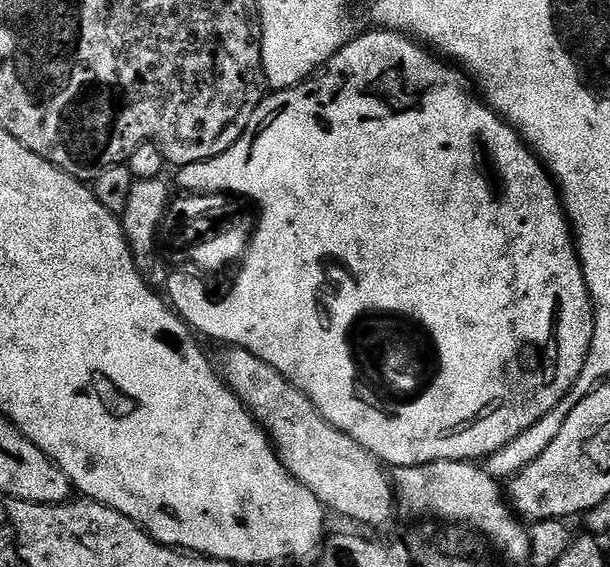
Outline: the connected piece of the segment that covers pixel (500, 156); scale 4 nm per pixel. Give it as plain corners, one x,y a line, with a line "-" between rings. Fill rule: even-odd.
377,27
375,31
364,32
361,36
360,33
353,35
347,44
343,44
328,59
323,68
305,80
303,84
296,84
292,88
282,88
265,95
254,110
246,130
240,135
238,142
234,142
234,146
230,146
230,150
209,160
185,164
177,171
180,173
177,174
176,180
185,188
183,190
185,193
204,194
208,199
208,216
204,216
204,220
196,220
196,224
192,224
192,232
188,232
188,240
192,240
192,252
188,252
188,264
184,264
184,268
173,267
171,269
166,285
166,299
176,315
182,317
188,323
189,328
199,333
201,337
209,336
212,340
221,340
224,346
244,348
250,354
262,358
262,362
274,366
274,370
278,370
278,374
286,377
295,388
302,390
302,394
306,394
306,398
310,398
310,402
314,402
316,409
324,415
329,423
343,434
354,438
354,441
360,443
385,465
398,469
429,464
435,460
480,462
492,456
502,446
506,446
506,442
518,438
518,434
530,430
530,426
534,426
534,422
538,422
538,418
550,414
550,410
554,410
561,398
574,386
574,382
582,374
582,366
586,362
590,342
594,338
592,299
588,293
586,278
582,274
580,256
576,253
576,241
568,223
568,215
564,213
564,201
560,199
560,189
556,187
551,172
541,164
539,156
525,144
508,121
502,119
494,108
488,107
475,91
470,90
465,77
451,63
445,62
439,55
429,51
421,41
406,36
403,32
394,32
381,27
-
220,187
228,187
228,192
232,192
232,204
224,204
224,196
220,196
-
236,192
240,192
240,196
250,194
254,210
251,208
244,212
244,208
240,208
240,204
236,204
-
208,244
216,244
216,248
220,248
220,256
239,257
240,267
235,278
236,293
221,292
221,290
208,292
208,288
220,289
225,284
223,280
216,280
216,284
212,284
212,276
208,276
208,272
212,272
212,260
208,260
208,256
204,256
204,252
208,252

